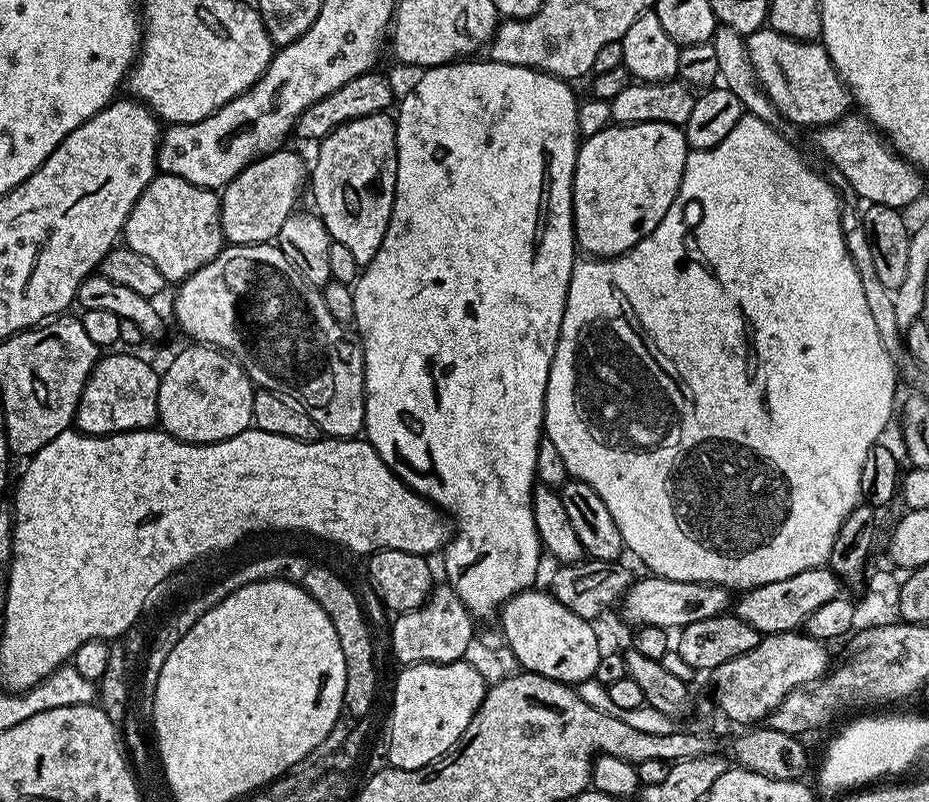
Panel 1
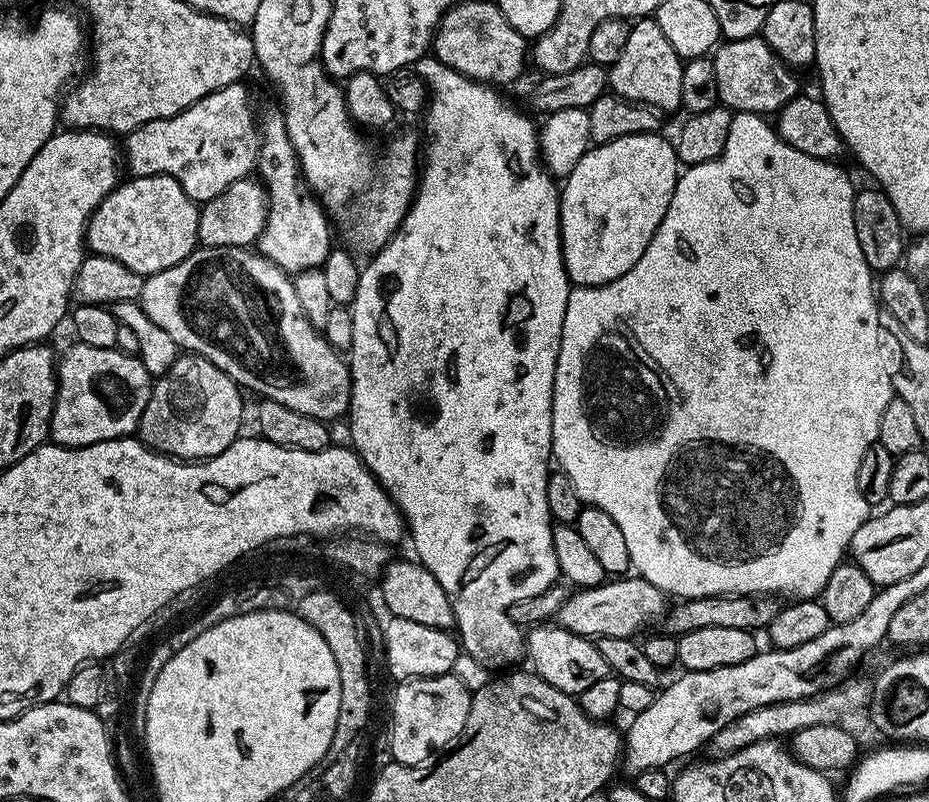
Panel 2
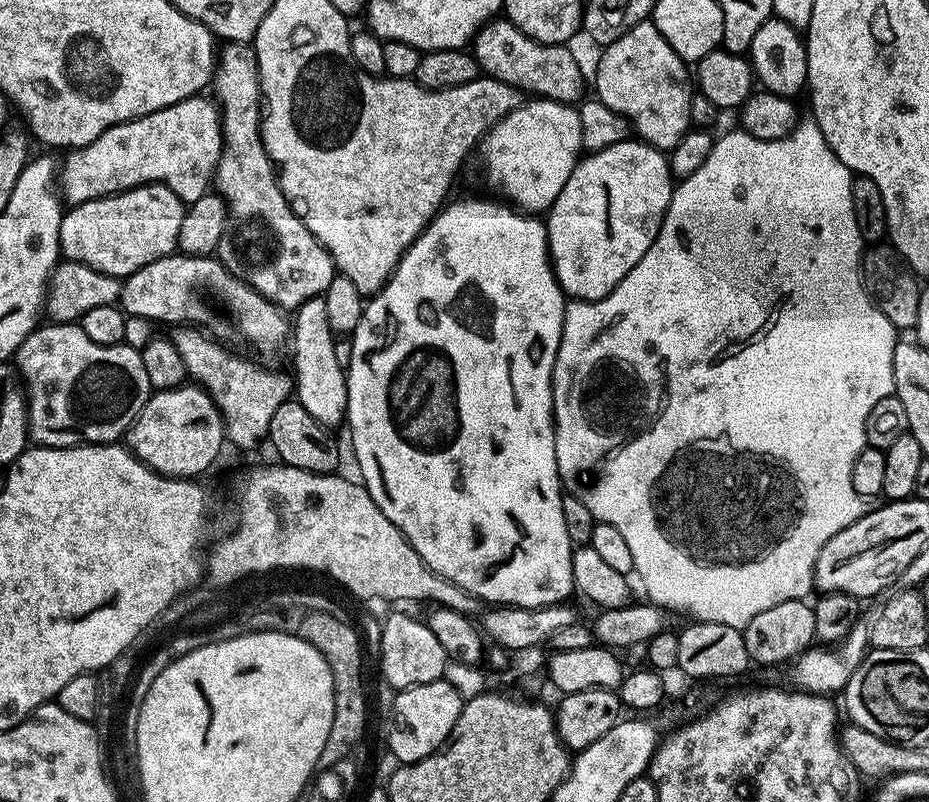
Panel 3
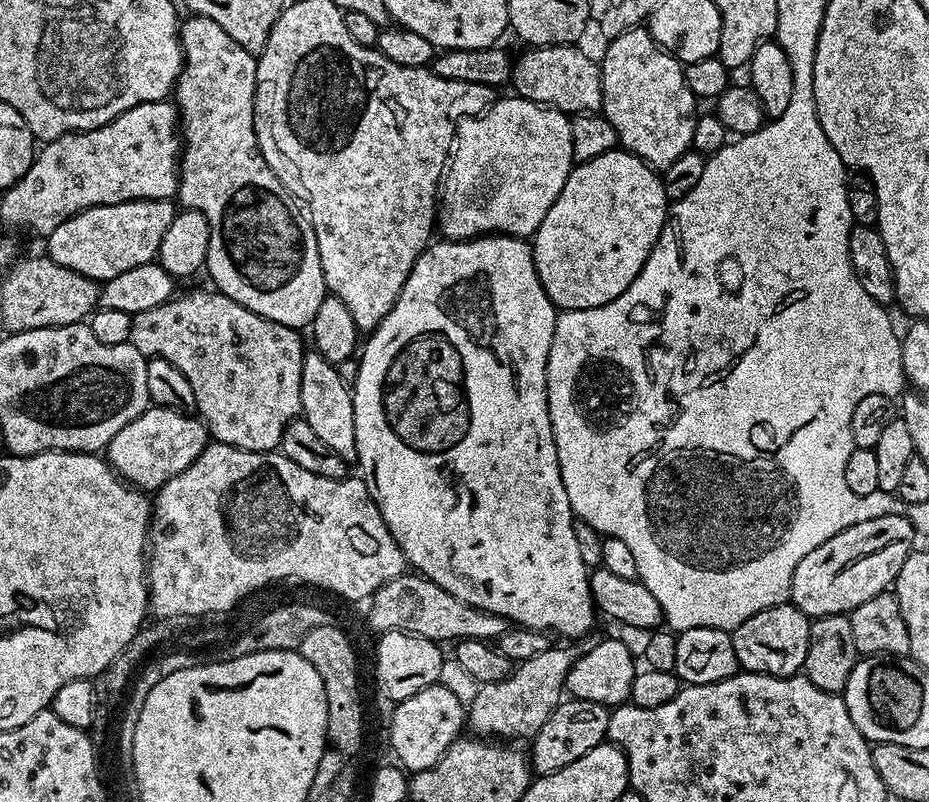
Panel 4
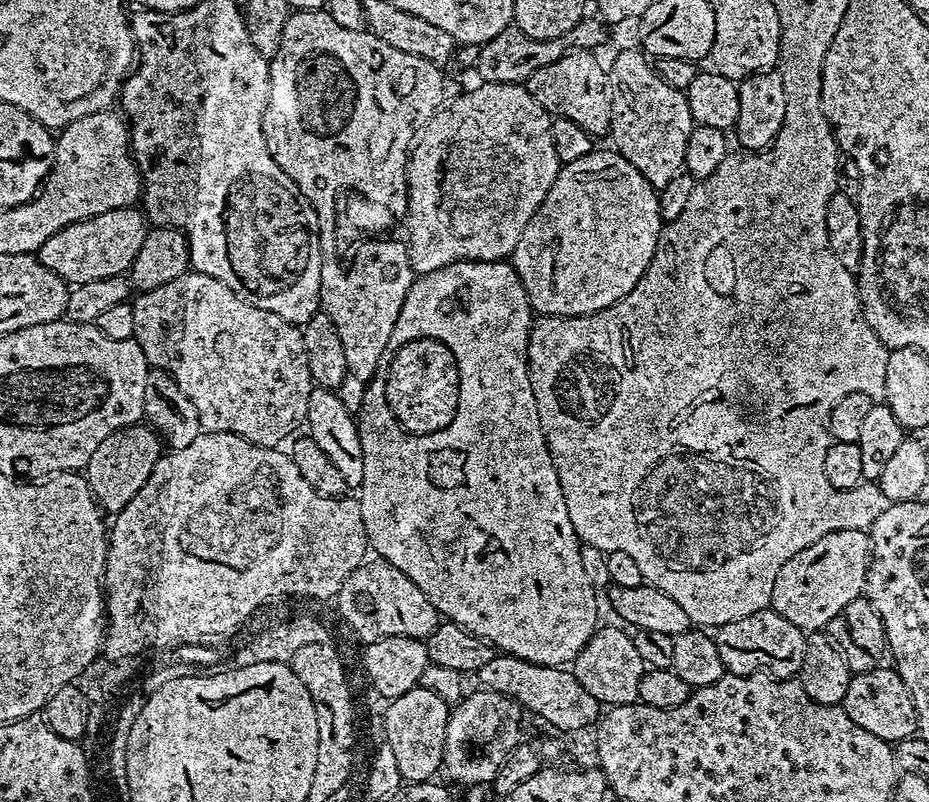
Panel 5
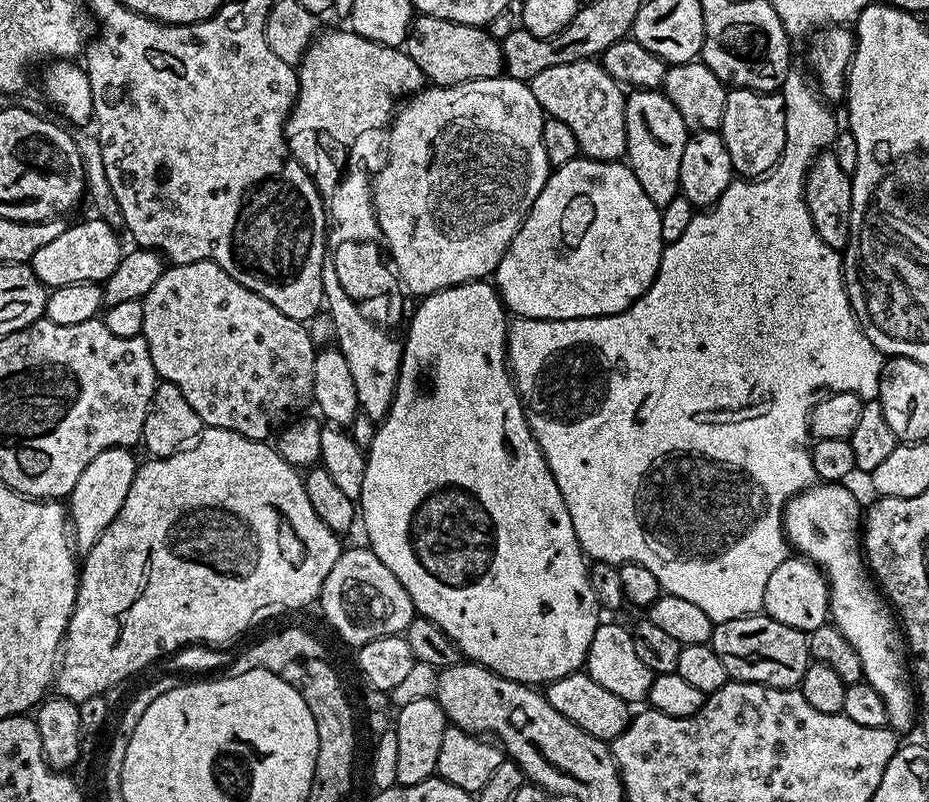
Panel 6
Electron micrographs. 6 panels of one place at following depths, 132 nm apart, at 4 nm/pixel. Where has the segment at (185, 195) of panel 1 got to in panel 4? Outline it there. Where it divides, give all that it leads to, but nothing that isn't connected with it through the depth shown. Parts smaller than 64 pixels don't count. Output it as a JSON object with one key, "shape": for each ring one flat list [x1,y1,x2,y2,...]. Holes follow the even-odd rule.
{"shape":[[131,200,110,206,98,206,71,216,46,237,46,255,58,266,66,266,86,278,103,282,118,278,134,266,151,264,157,259,162,234,178,211,172,200]]}

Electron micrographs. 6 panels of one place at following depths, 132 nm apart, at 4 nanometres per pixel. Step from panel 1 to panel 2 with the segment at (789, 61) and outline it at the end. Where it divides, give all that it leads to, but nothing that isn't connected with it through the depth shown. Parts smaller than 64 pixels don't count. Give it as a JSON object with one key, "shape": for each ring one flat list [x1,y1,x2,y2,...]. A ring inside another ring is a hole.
{"shape":[[763,35,724,40,715,49,711,59,714,62,714,82,718,82,720,104,732,109,733,113,775,114,801,91,800,80,796,77,799,75,783,64,774,50,770,50]]}

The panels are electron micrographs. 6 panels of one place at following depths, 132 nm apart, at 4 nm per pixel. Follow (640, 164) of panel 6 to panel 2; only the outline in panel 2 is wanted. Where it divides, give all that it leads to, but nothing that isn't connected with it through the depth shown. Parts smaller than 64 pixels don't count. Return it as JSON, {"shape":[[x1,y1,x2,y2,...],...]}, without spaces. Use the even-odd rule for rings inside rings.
{"shape":[[640,18,632,24,630,38,618,54,618,62,608,68,608,87,622,100,633,100,639,104,649,104,661,113,677,111,682,98,682,70,684,61,666,42,666,34,657,26,655,19]]}

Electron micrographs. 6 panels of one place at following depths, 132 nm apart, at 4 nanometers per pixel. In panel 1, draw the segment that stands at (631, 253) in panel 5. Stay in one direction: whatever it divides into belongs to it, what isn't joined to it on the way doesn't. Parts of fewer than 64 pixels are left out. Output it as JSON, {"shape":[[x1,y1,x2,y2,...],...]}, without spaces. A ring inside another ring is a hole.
{"shape":[[646,122,645,124,617,124,603,128,600,132,587,137,581,143,579,152,576,153,576,169,574,170,574,182,572,183,572,227,576,229,576,242,581,253,592,258,611,258,621,256,623,252,629,252,642,238,646,238,656,229,658,222,666,218,666,210,670,210,670,202,678,194,678,186,682,182,682,174,686,166,686,158,690,149,688,139,684,136,683,127,666,122]]}

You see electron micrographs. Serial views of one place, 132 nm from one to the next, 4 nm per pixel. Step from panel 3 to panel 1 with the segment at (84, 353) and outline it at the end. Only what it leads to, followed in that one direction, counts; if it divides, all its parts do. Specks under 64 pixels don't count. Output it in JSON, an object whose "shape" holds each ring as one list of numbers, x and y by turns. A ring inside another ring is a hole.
{"shape":[[116,350,101,355,82,390,75,427,88,436,113,436,115,432,151,429,157,423,160,377,159,371,155,372,146,361,139,360,136,354]]}

